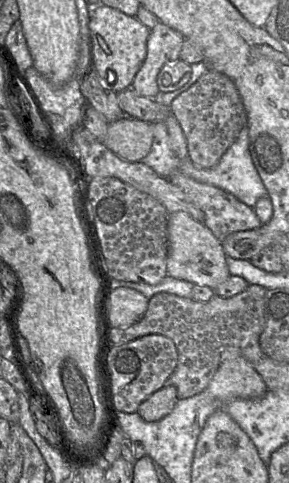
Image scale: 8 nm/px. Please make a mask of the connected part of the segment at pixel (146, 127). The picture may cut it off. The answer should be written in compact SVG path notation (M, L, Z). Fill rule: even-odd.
M124 116L109 122L103 143L122 159L136 162L148 155L153 138L152 123Z

